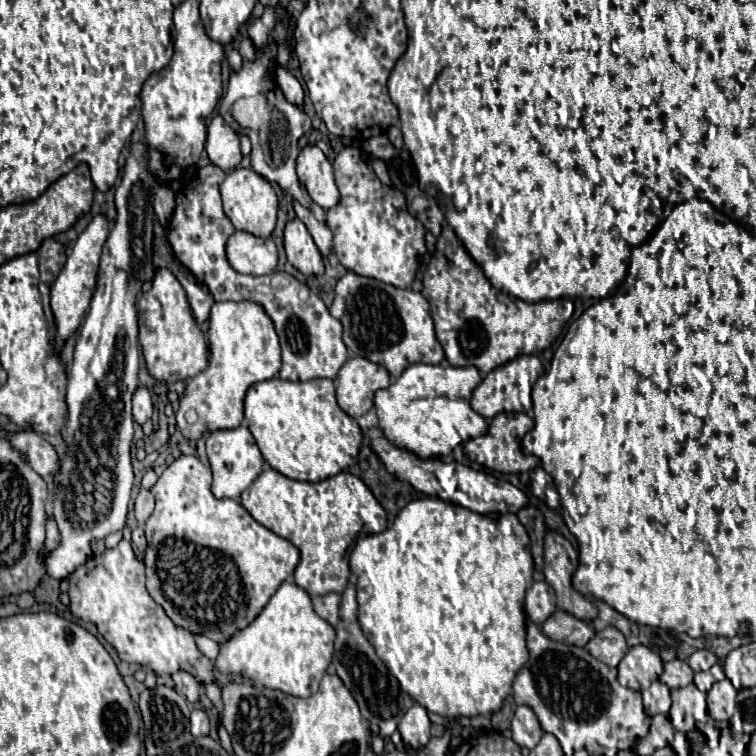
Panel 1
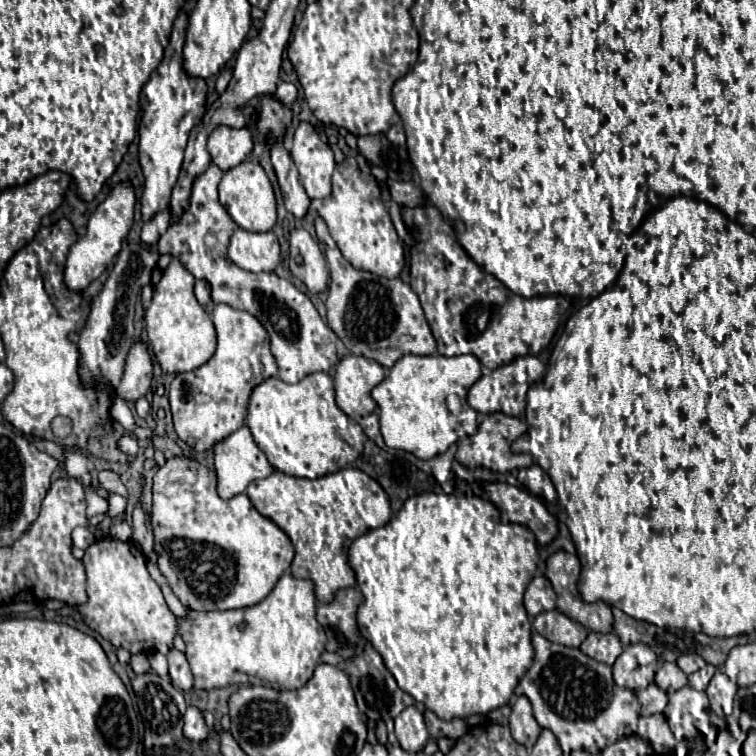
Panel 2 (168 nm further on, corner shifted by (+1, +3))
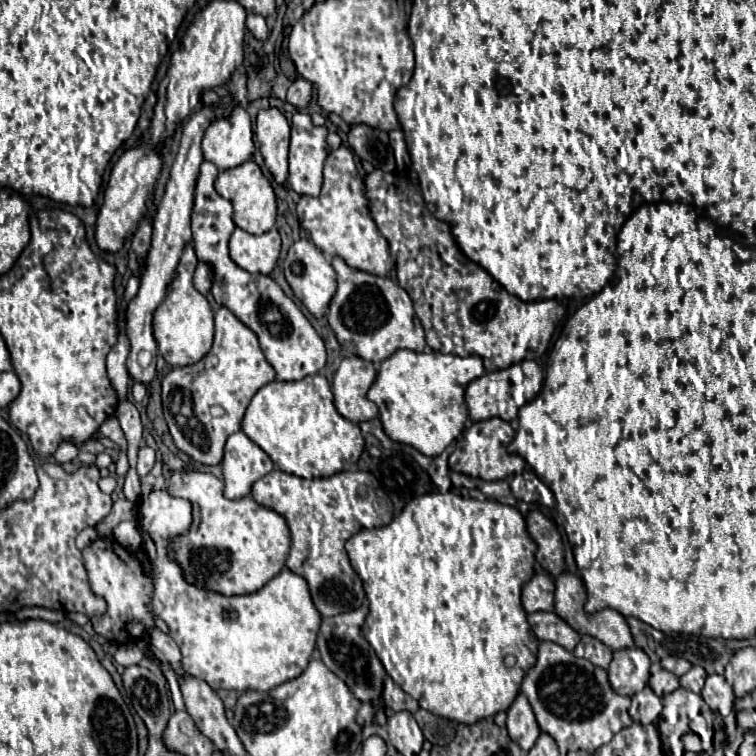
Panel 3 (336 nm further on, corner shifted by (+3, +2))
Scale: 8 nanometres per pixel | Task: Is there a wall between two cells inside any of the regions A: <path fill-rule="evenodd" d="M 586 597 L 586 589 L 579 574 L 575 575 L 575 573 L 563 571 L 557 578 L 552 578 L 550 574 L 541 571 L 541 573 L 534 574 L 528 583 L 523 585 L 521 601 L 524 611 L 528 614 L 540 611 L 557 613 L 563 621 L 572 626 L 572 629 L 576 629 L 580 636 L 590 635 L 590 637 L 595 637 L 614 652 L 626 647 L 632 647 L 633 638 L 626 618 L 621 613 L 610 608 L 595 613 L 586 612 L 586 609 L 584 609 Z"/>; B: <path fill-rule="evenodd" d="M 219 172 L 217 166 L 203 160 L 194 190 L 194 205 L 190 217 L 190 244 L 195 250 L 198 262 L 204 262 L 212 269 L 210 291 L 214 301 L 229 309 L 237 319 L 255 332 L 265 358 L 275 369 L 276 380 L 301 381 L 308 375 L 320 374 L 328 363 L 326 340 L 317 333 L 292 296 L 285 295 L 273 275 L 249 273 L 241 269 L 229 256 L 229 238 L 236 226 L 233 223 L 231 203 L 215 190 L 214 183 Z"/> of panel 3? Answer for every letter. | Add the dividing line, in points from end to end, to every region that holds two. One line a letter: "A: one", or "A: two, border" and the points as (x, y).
A: two, border (554, 578), (553, 595), (554, 611)
B: one

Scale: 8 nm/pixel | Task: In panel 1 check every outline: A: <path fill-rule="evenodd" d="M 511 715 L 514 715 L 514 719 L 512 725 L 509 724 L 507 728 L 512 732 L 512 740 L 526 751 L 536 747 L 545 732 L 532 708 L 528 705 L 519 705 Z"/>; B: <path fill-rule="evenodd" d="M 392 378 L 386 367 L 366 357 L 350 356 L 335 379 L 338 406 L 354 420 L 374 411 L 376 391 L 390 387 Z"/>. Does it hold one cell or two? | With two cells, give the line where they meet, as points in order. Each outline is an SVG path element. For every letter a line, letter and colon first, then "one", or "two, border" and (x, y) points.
A: one
B: one

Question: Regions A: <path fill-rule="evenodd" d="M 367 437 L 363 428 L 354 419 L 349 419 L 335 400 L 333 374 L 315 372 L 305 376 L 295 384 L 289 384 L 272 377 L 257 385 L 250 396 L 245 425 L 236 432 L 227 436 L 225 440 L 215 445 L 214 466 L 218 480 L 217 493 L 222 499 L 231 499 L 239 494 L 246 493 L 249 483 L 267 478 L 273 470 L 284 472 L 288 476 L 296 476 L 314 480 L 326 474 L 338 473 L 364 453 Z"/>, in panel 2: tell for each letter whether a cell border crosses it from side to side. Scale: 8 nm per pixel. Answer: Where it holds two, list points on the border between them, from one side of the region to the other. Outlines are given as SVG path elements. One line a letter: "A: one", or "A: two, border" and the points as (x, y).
A: two, border (246, 424), (254, 443), (264, 453), (273, 469)

